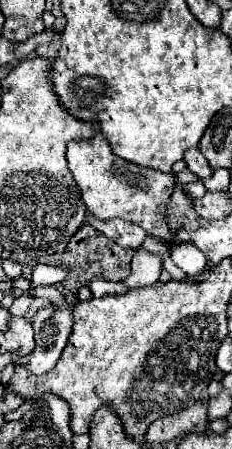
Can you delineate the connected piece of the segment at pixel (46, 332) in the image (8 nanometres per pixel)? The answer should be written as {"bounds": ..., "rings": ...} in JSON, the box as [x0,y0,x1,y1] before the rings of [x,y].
{"bounds":[21,302,71,374],"rings":[[[63,302],[61,306],[51,304],[35,314],[35,350],[21,358],[21,366],[31,374],[45,374],[57,364],[71,334],[71,312],[69,304]]]}

